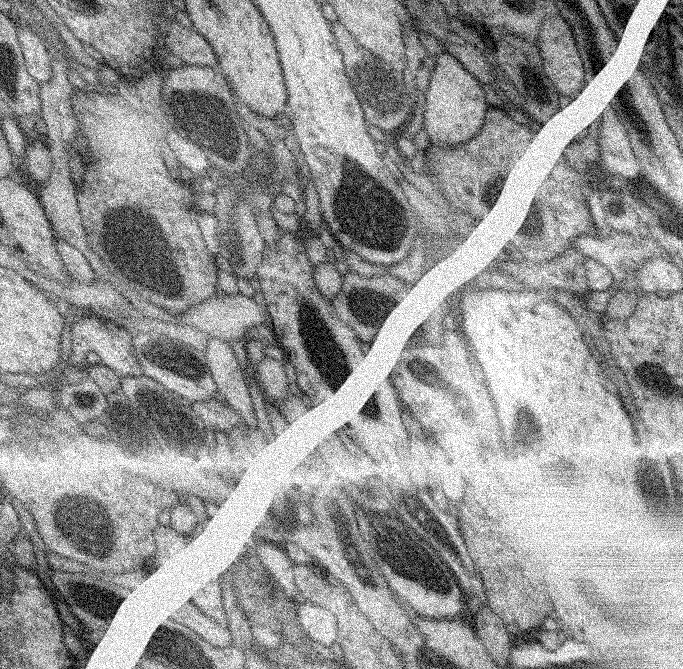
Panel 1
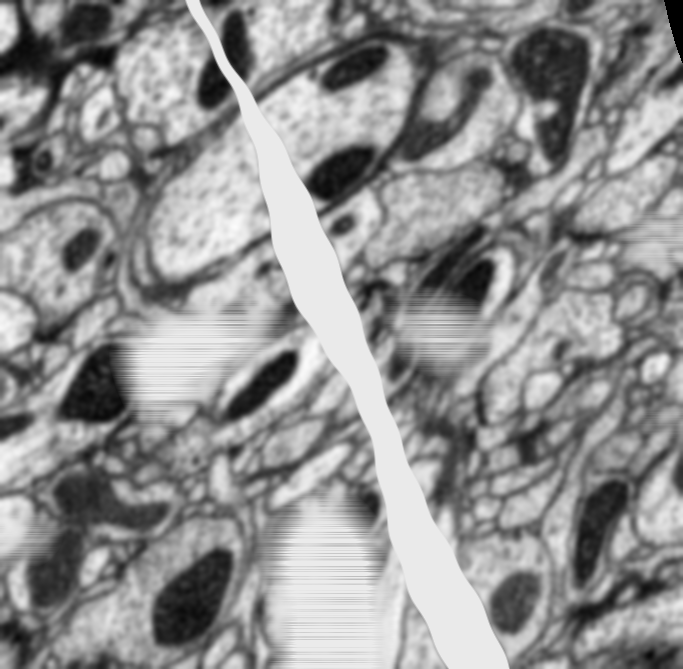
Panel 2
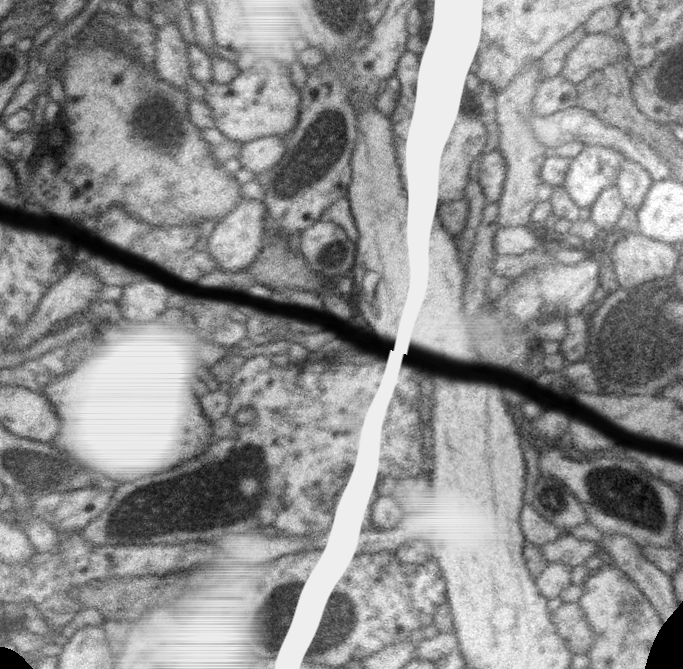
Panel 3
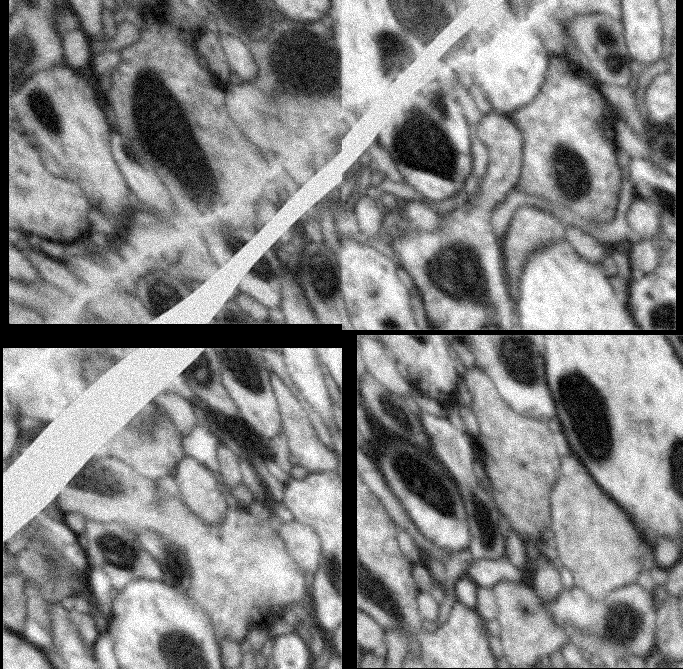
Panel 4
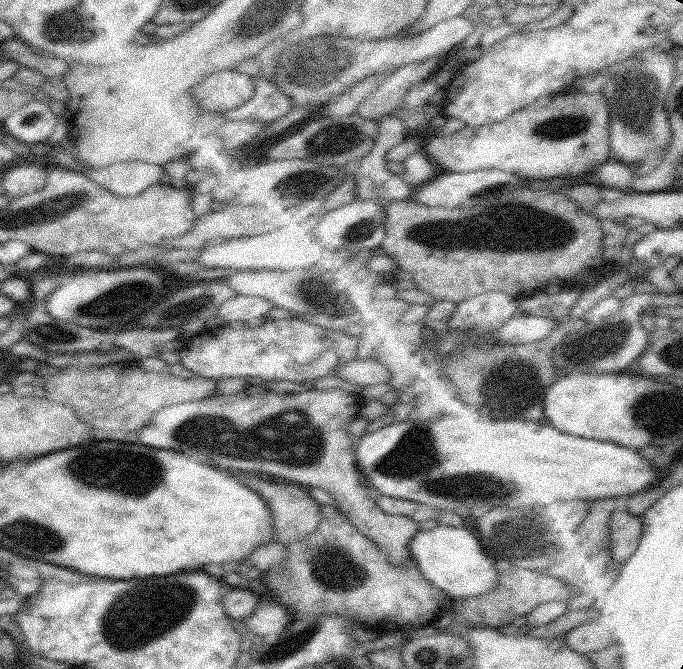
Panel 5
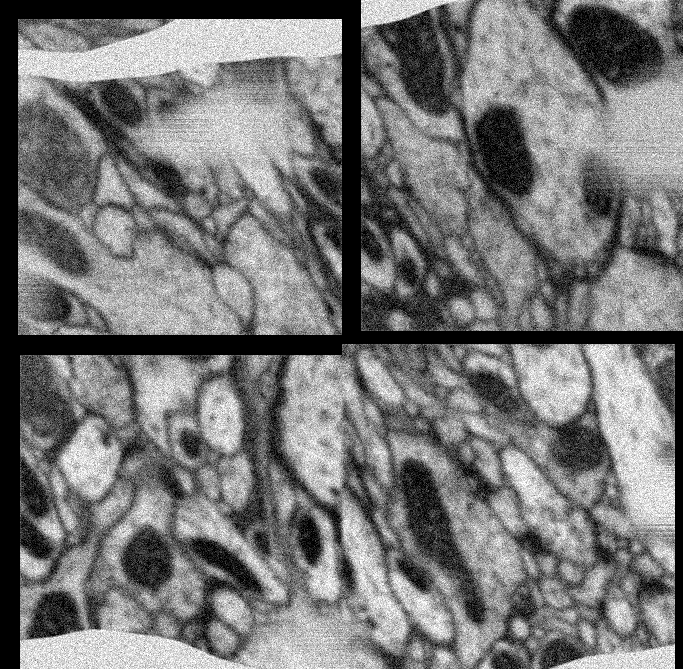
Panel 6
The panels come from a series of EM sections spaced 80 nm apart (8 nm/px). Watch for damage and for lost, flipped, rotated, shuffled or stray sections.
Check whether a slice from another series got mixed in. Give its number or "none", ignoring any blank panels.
3

